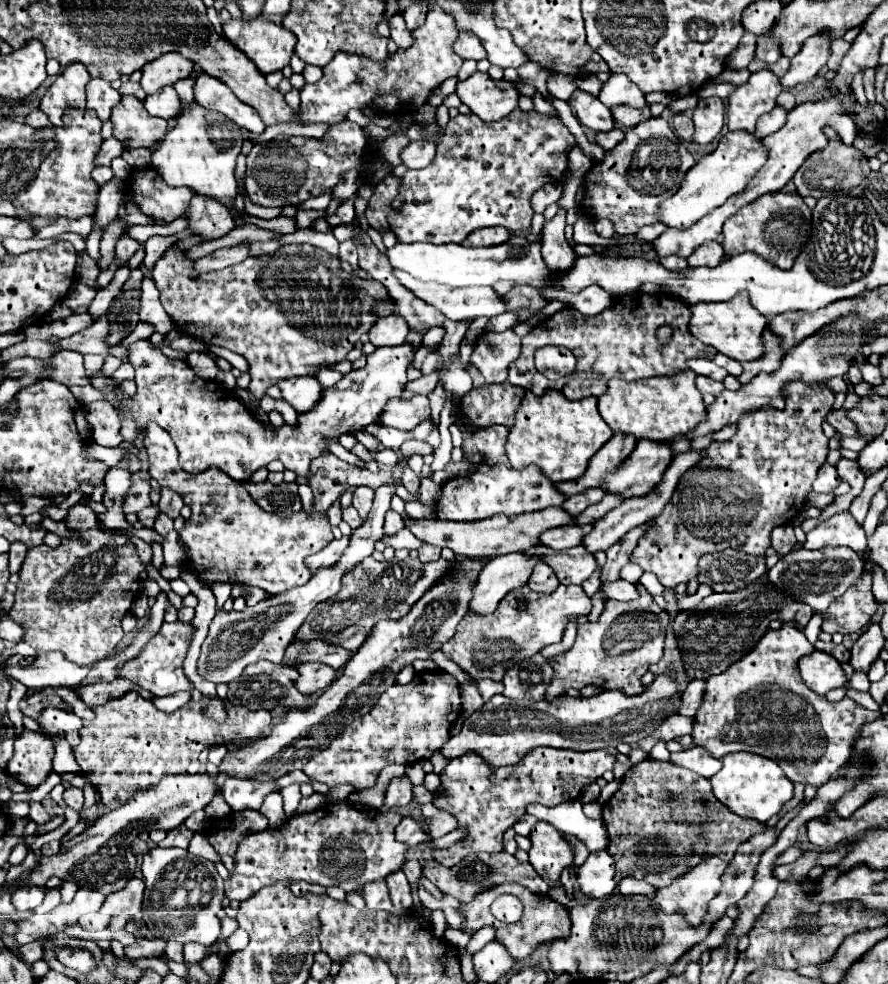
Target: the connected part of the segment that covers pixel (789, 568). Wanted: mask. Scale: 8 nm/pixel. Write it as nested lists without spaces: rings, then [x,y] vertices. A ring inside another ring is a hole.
[[[822,547],[818,551],[798,549],[780,557],[780,561],[772,569],[768,569],[768,581],[786,591],[790,597],[816,607],[818,611],[824,611],[824,607],[828,607],[832,599],[844,595],[844,591],[856,581],[862,569],[862,557],[848,547]]]

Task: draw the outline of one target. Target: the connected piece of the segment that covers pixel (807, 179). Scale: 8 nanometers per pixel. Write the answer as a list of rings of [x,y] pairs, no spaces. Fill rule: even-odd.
[[[824,127],[823,132],[828,137],[828,146],[812,153],[797,171],[796,177],[792,179],[794,185],[796,185],[796,193],[802,195],[802,197],[816,197],[818,199],[818,197],[828,195],[828,193],[832,193],[834,190],[855,188],[871,172],[869,159],[868,163],[866,163],[868,167],[864,163],[860,165],[860,161],[856,159],[858,149],[838,141],[838,133],[832,127]],[[852,159],[854,159],[854,163],[852,163]]]

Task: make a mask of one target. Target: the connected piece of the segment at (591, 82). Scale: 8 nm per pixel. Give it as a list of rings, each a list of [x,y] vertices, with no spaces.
[[[586,75],[586,77],[580,77],[576,81],[578,89],[586,91],[586,93],[592,93],[592,95],[598,95],[600,89],[602,89],[602,81],[596,77],[596,75]]]

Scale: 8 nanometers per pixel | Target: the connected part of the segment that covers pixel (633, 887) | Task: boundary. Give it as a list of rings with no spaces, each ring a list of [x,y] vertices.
[[[622,879],[620,881],[620,893],[622,895],[646,895],[646,897],[654,897],[656,889],[650,883],[644,881],[636,881],[636,879]]]

